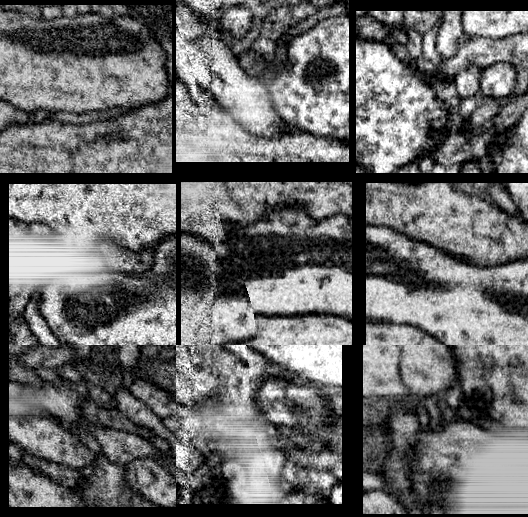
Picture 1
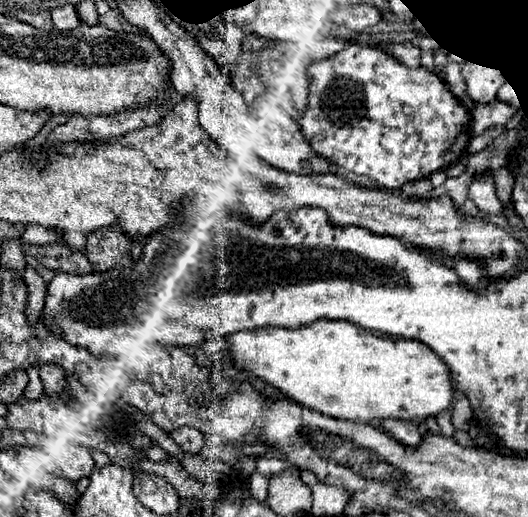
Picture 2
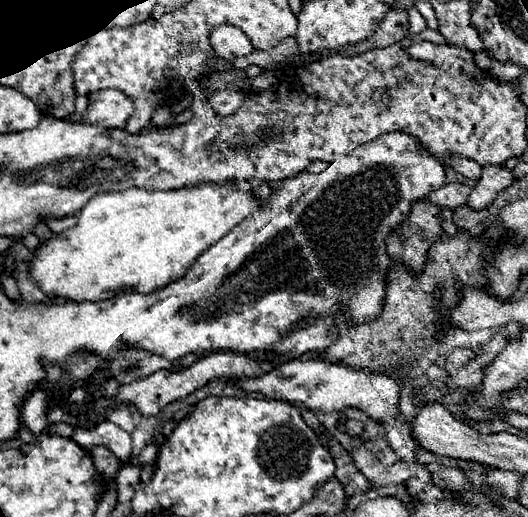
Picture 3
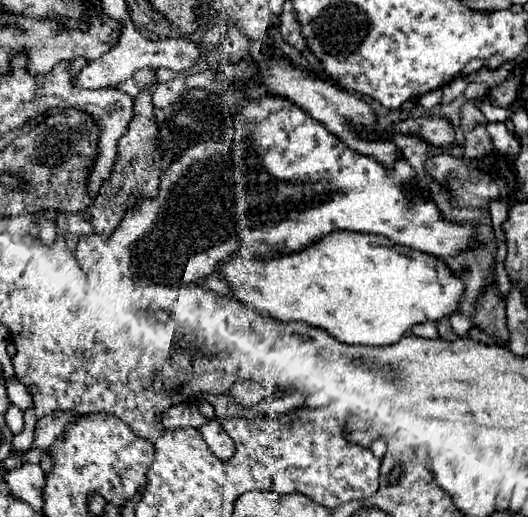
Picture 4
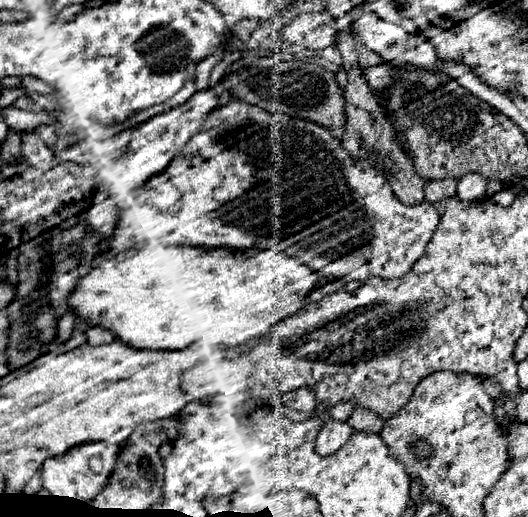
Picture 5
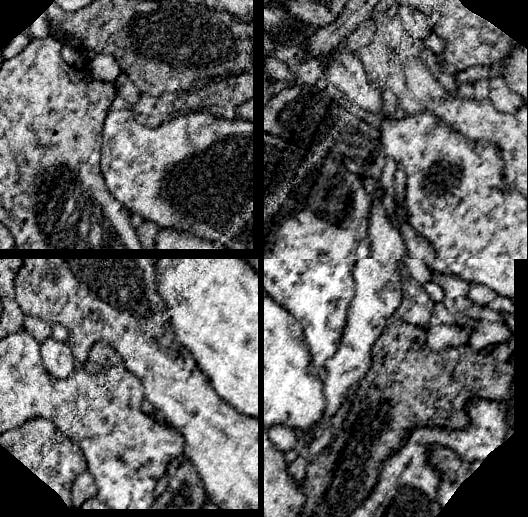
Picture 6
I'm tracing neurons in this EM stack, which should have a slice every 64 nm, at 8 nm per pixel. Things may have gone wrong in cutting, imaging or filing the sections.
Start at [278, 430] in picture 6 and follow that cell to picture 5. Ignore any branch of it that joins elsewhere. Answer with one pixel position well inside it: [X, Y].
[99, 336]

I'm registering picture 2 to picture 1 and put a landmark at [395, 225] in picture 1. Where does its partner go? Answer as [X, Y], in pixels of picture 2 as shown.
[399, 235]

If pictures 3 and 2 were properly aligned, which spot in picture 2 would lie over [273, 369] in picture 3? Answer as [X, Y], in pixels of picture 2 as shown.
[311, 181]

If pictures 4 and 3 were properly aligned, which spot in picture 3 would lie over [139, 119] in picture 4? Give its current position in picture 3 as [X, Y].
[439, 316]

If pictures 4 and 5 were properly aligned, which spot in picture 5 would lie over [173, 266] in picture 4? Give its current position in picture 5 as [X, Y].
[339, 240]

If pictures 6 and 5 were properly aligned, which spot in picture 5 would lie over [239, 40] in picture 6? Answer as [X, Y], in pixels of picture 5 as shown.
[393, 77]

